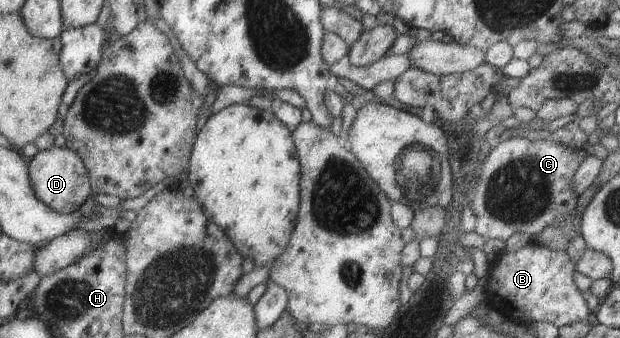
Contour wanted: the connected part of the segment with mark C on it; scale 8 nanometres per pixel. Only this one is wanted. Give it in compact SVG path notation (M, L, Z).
M516 136L493 144L480 163L479 179L474 185L474 194L470 200L470 210L476 217L474 232L484 237L484 240L491 238L508 242L515 233L525 233L533 239L541 229L545 229L551 223L557 223L559 217L569 215L578 197L573 193L571 179L583 157L585 157L583 151L567 149L559 145L558 141L553 142L550 139L530 141Z

